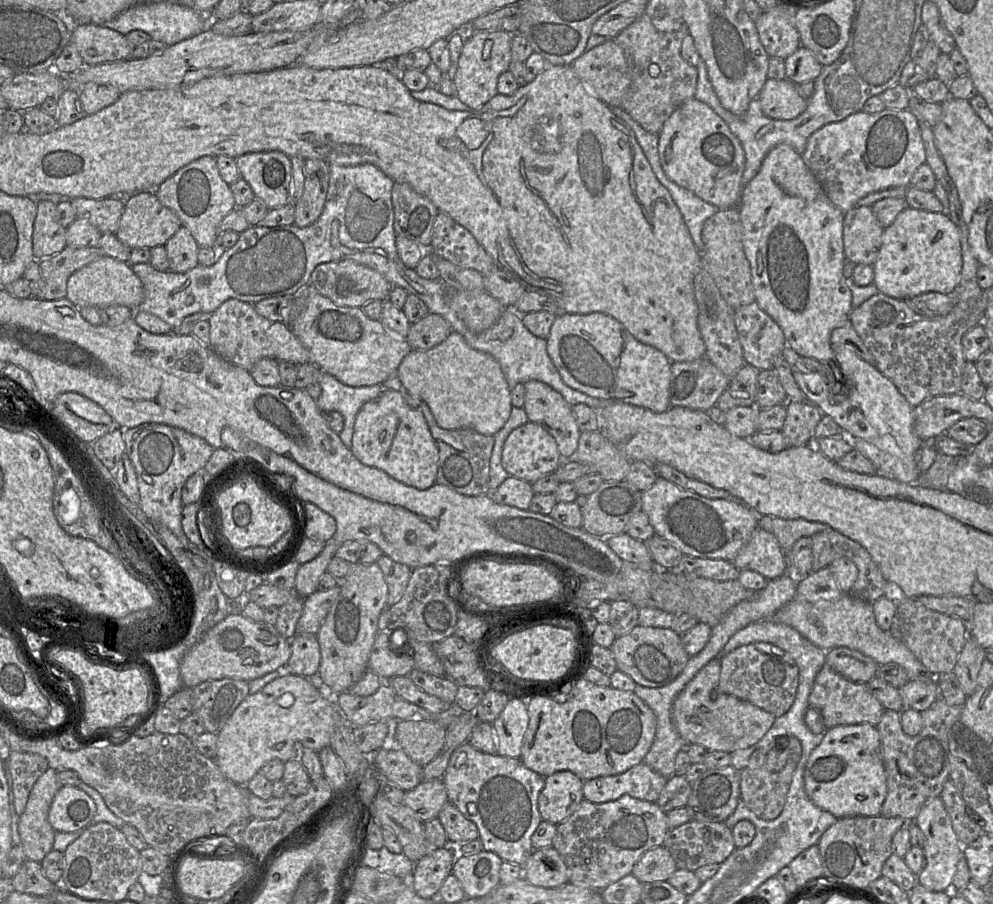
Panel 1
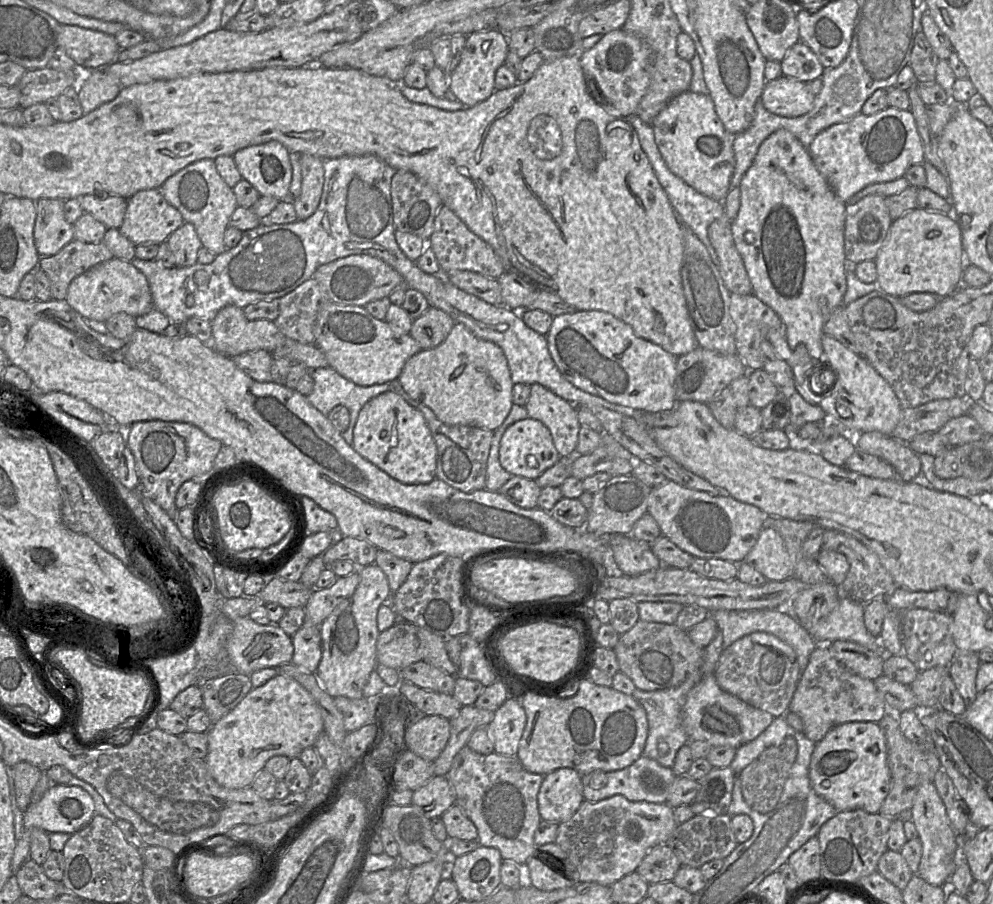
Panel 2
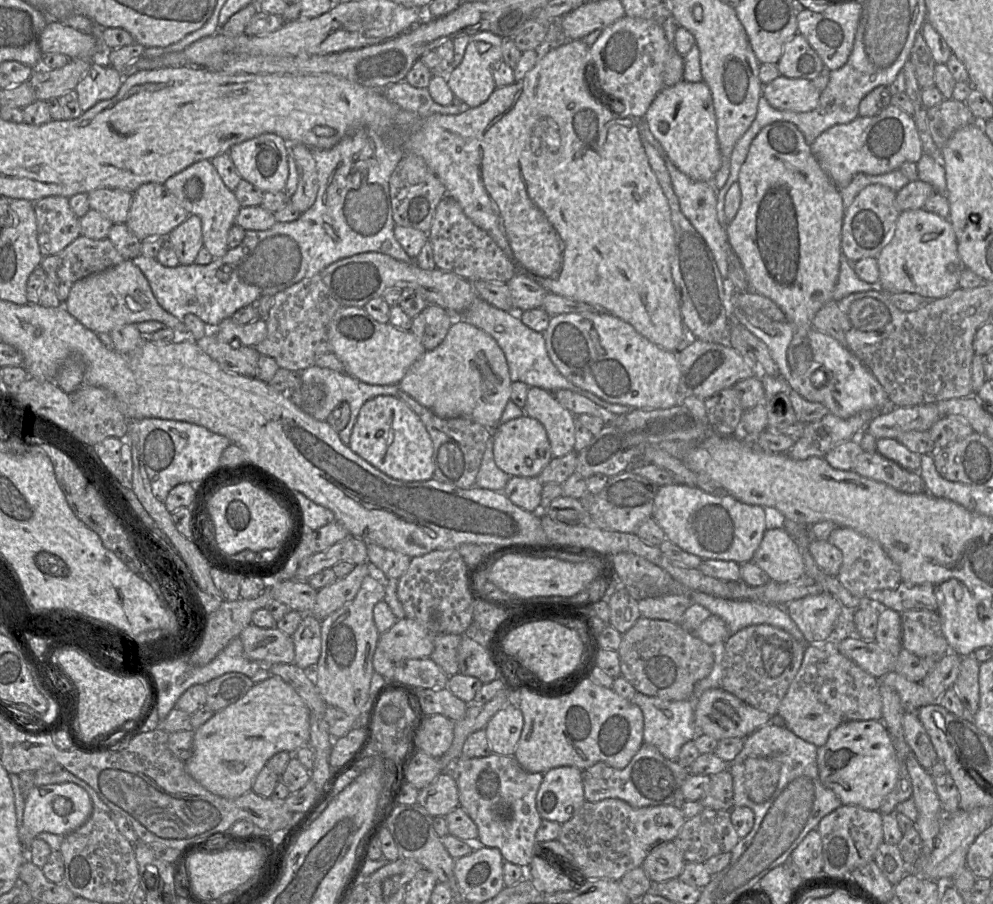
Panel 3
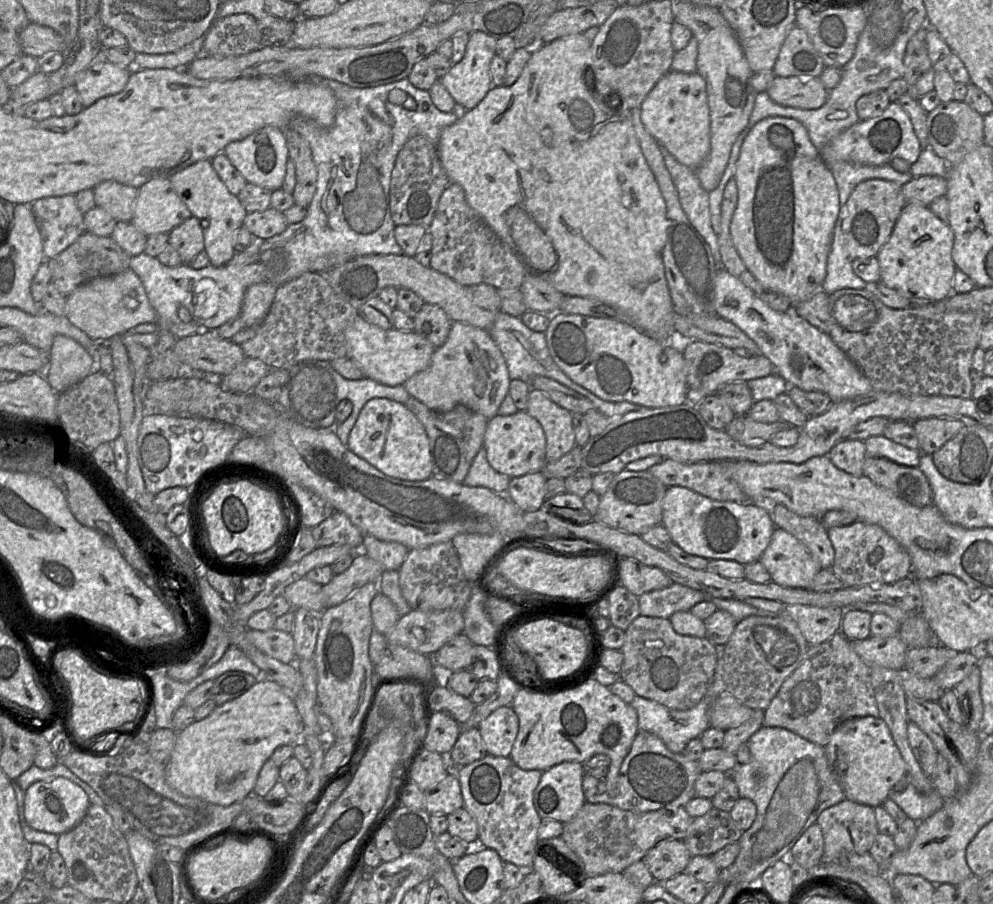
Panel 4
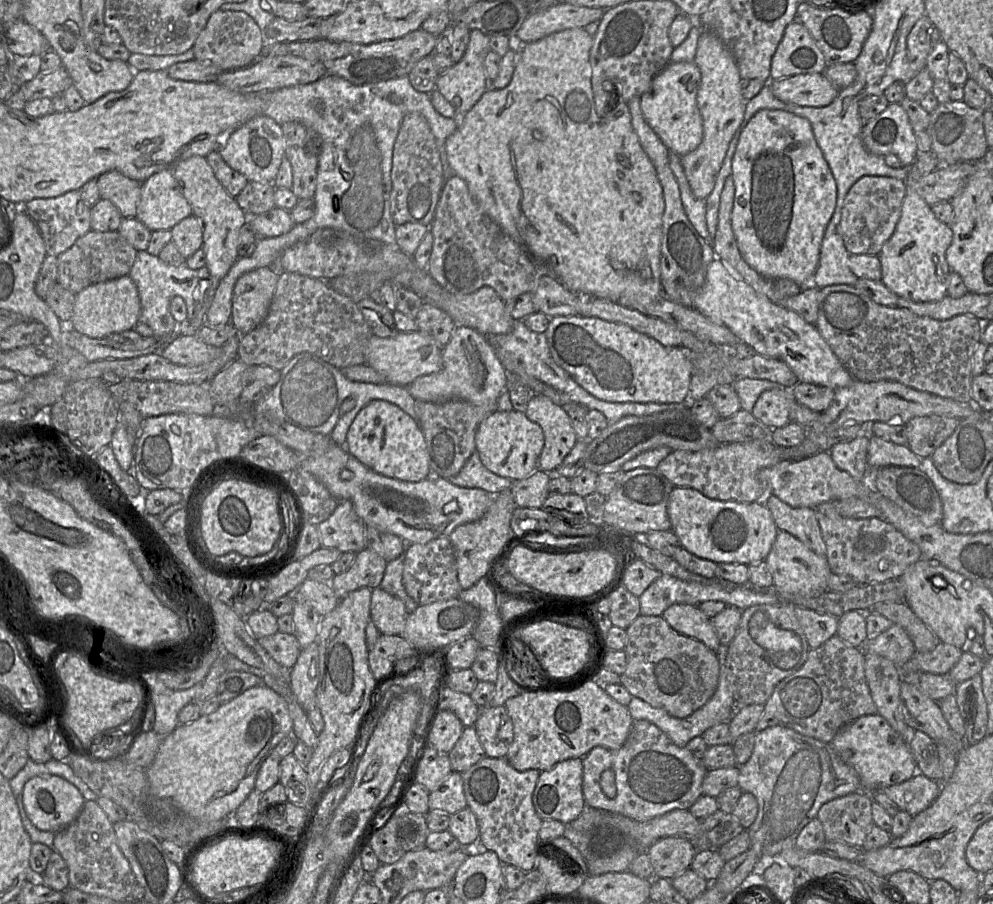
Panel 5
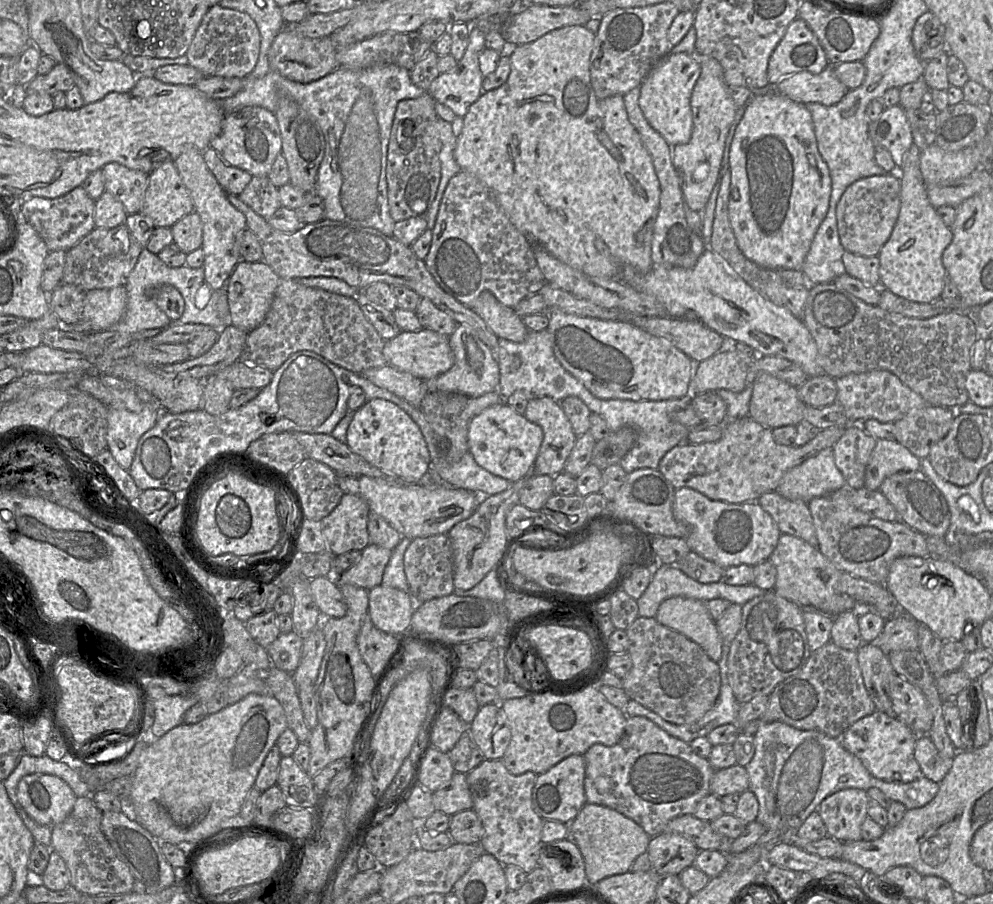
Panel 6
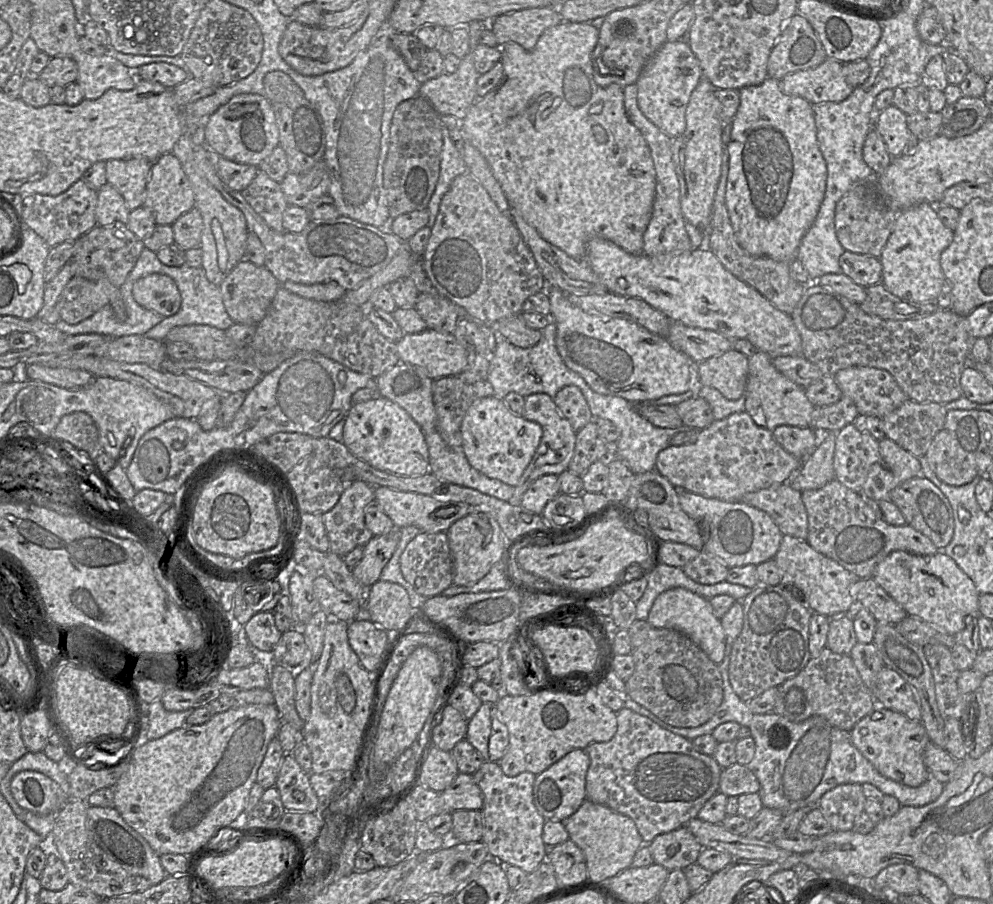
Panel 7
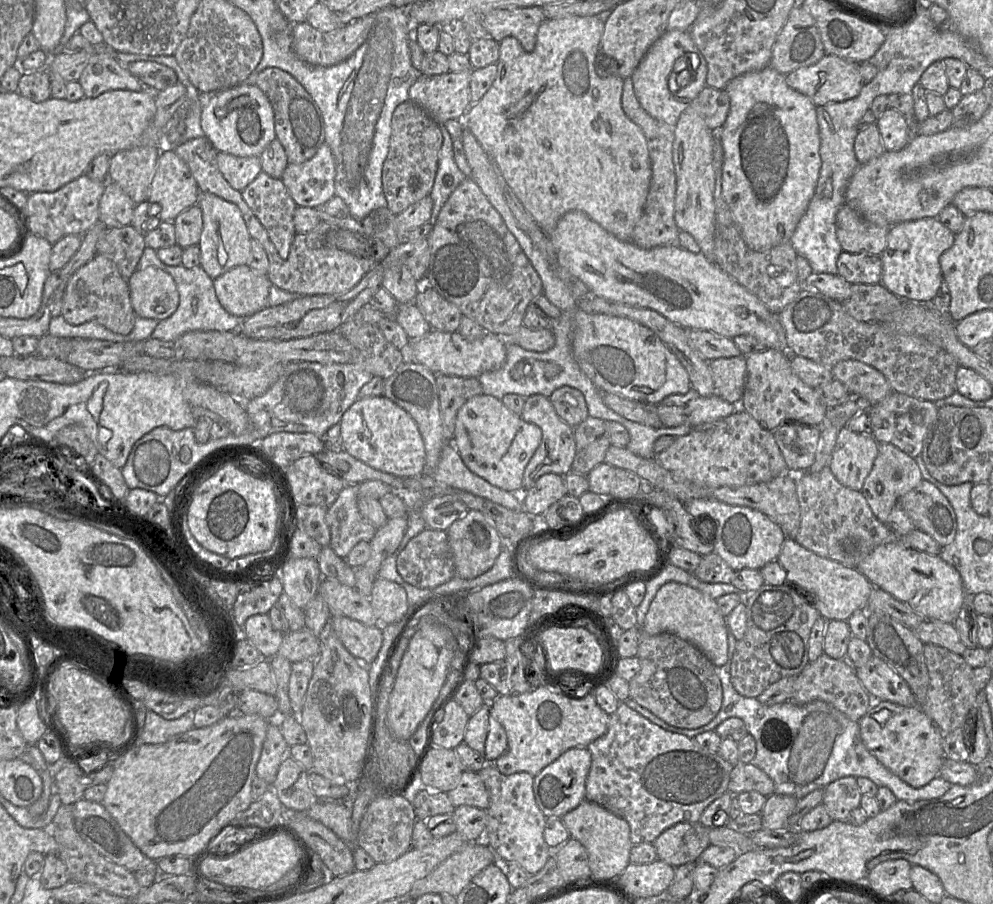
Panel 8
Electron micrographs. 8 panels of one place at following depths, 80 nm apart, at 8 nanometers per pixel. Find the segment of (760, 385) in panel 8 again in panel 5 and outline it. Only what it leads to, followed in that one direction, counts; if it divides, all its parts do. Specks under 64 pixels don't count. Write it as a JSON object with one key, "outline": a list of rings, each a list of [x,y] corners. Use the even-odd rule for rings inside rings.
{"outline":[[[777,386],[759,396],[751,414],[772,429],[781,428],[790,423],[790,409],[794,402],[797,401],[790,389]]]}

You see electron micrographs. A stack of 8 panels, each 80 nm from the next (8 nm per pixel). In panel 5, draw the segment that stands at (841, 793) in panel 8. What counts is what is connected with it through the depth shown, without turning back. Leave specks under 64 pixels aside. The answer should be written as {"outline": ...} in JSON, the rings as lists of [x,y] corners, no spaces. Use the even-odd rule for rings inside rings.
{"outline":[[[857,791],[822,805],[817,818],[822,823],[826,840],[862,847],[874,825],[872,803],[870,794]]]}

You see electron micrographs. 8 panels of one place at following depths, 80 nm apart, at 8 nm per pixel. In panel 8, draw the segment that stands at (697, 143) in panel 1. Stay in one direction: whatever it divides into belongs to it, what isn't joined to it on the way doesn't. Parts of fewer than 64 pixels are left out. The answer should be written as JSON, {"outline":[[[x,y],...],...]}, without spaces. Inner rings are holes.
{"outline":[[[668,30],[649,48],[631,79],[642,108],[653,118],[675,127],[681,113],[706,86],[706,77],[707,63],[697,49],[690,30]],[[672,80],[684,81],[686,85],[676,89]]]}

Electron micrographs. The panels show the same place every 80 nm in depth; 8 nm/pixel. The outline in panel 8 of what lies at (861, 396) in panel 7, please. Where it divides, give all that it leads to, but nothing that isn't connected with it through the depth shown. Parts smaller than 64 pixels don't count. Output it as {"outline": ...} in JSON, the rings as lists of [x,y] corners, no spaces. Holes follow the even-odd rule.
{"outline":[[[858,360],[839,361],[833,366],[832,373],[850,394],[863,396],[871,406],[894,392],[881,372]]]}

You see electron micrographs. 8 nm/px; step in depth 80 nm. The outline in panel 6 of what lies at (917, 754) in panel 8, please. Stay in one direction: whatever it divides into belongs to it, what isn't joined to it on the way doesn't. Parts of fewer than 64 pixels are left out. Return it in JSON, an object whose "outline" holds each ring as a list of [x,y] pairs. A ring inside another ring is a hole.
{"outline":[[[876,710],[850,726],[839,738],[842,746],[858,757],[876,778],[888,782],[910,783],[922,776],[914,755],[918,735],[896,717]]]}

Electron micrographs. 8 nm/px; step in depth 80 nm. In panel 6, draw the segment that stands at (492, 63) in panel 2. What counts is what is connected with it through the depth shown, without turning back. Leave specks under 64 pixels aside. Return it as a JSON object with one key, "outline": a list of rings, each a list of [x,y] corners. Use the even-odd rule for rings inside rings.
{"outline":[[[471,24],[469,44],[456,68],[440,73],[431,83],[427,93],[436,102],[450,108],[456,116],[466,115],[469,107],[483,92],[484,75],[479,66],[479,55],[486,48],[486,34]]]}

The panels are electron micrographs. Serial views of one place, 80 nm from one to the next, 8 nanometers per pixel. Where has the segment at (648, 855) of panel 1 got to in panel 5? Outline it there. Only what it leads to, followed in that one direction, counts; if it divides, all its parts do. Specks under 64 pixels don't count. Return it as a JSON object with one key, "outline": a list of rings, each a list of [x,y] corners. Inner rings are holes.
{"outline":[[[680,837],[661,838],[647,850],[654,877],[669,880],[691,868],[697,852],[693,842]]]}

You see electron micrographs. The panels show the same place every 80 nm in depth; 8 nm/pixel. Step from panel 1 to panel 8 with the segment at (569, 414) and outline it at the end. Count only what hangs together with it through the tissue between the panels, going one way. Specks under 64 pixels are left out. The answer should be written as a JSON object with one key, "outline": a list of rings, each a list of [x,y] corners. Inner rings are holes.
{"outline":[[[540,394],[525,398],[520,416],[524,421],[537,425],[542,431],[541,443],[524,470],[523,491],[533,487],[544,474],[555,473],[560,476],[569,474],[576,452],[574,428],[558,416],[549,398]]]}

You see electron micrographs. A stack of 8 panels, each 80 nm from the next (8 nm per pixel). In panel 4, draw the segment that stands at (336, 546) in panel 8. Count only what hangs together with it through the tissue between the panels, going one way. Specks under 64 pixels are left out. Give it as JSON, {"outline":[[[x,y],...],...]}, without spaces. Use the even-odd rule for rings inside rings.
{"outline":[[[342,512],[334,513],[311,529],[316,547],[344,544],[362,548],[363,533]]]}

